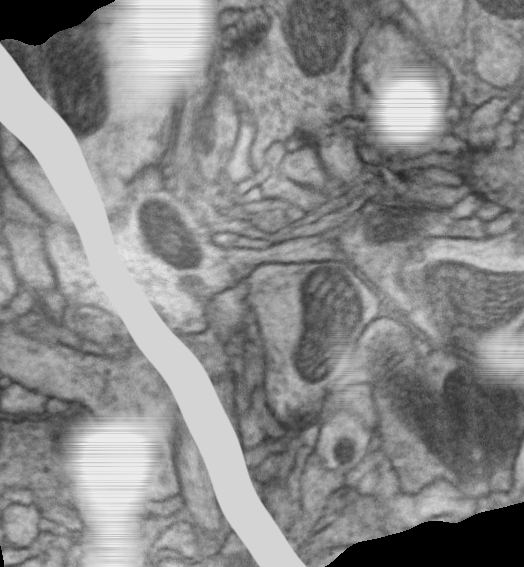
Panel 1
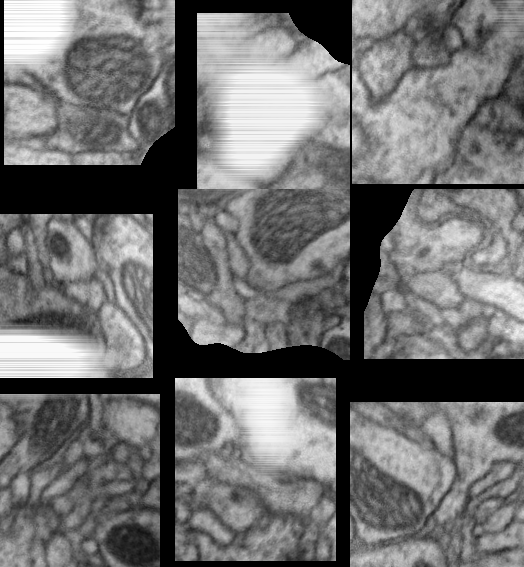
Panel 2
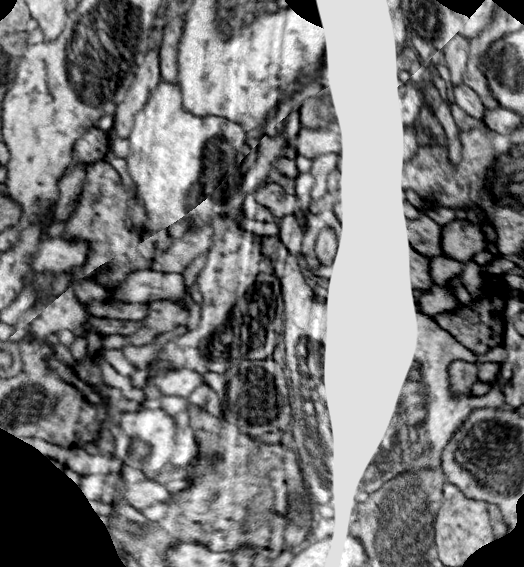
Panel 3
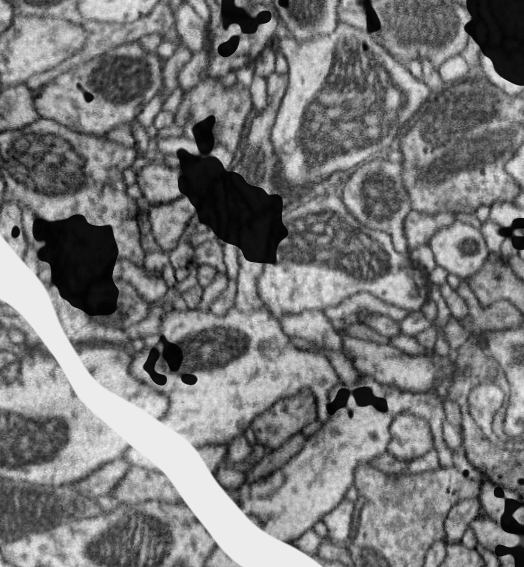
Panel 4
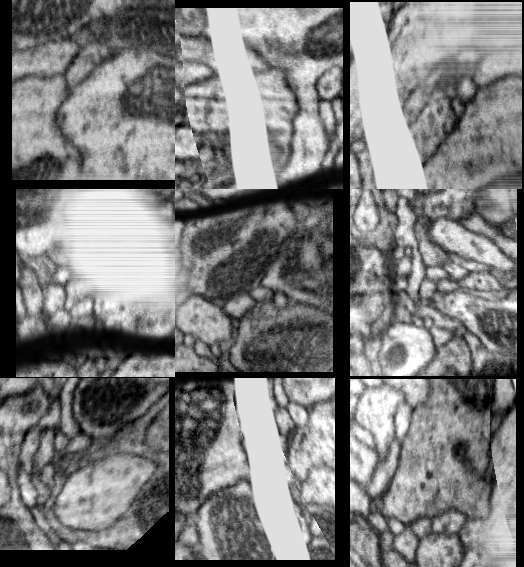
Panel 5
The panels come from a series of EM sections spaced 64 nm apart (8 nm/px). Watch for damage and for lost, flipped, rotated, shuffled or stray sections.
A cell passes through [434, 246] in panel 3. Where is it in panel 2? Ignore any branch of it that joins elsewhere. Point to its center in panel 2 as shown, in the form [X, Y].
[510, 564]

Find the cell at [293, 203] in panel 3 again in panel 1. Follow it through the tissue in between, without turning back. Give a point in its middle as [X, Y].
[270, 222]

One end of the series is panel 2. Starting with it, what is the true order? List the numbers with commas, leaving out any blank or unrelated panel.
2, 1, 4, 5, 3

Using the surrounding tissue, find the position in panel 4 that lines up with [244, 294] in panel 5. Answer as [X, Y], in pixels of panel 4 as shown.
[453, 85]

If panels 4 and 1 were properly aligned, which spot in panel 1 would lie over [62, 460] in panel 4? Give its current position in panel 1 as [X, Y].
[23, 155]

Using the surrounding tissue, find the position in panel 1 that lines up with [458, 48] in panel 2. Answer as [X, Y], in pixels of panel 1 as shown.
[59, 398]

